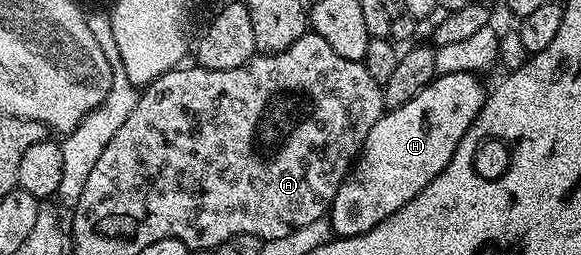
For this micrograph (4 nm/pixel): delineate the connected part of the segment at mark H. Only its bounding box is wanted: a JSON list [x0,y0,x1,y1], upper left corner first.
[329,71,485,238]

